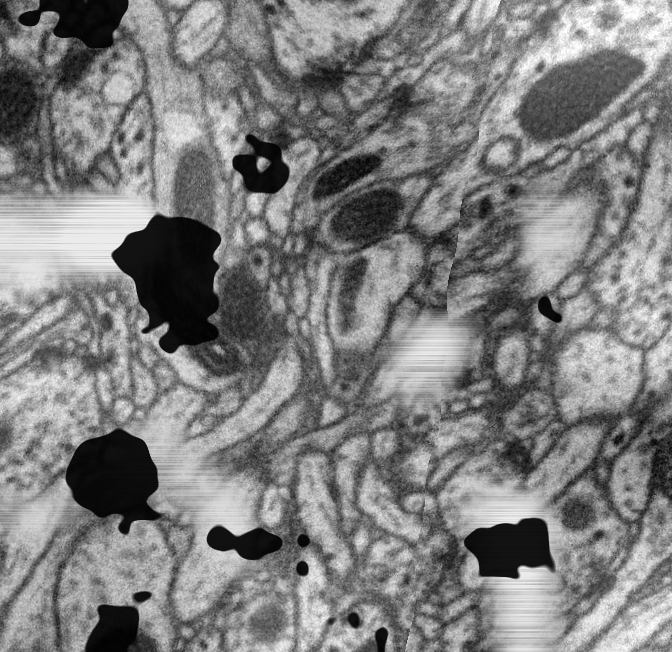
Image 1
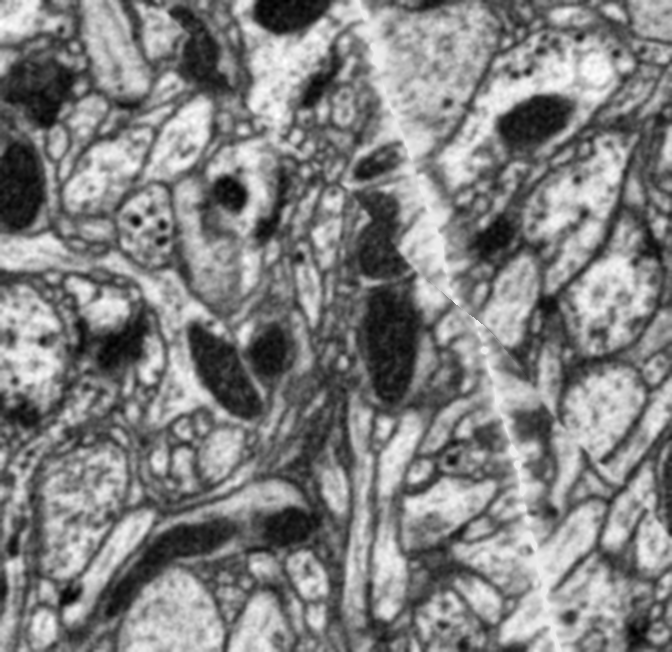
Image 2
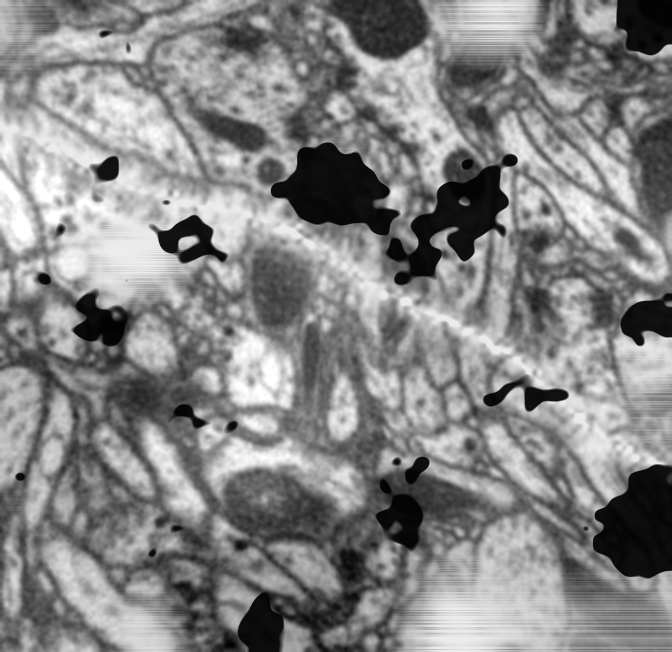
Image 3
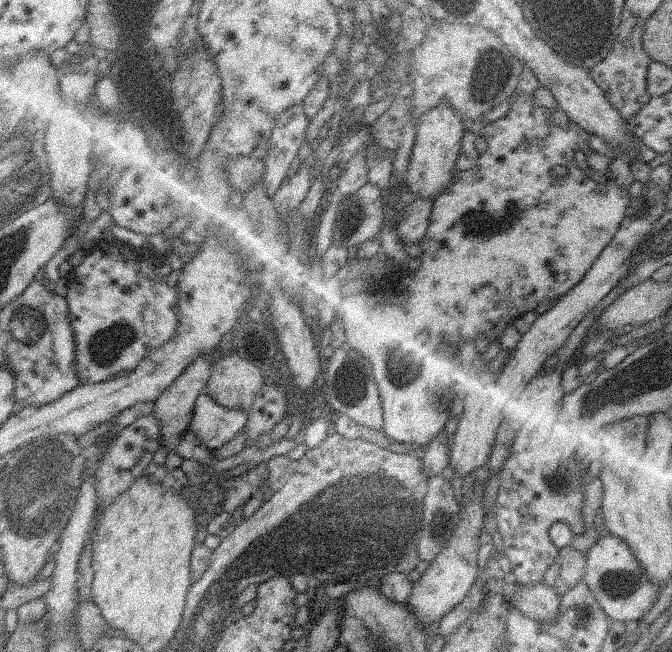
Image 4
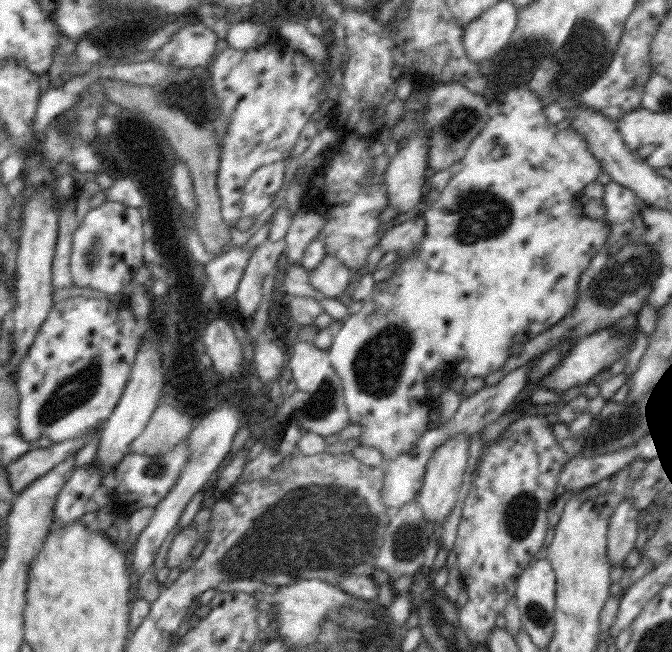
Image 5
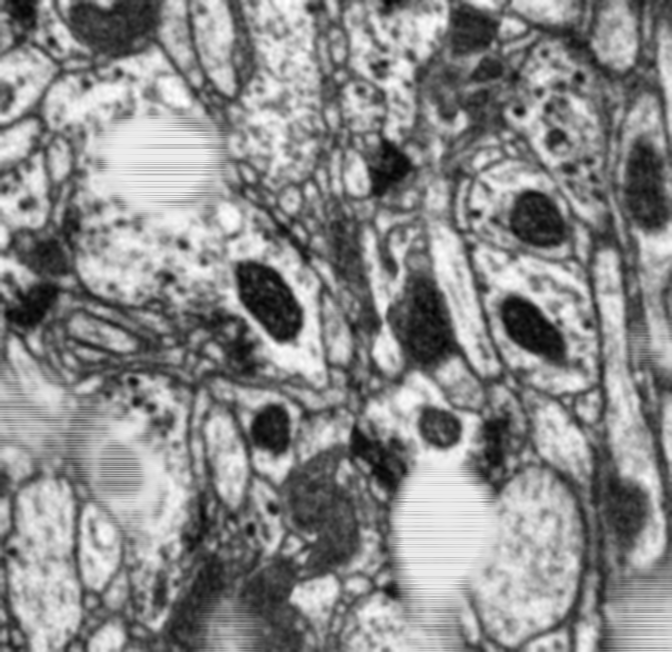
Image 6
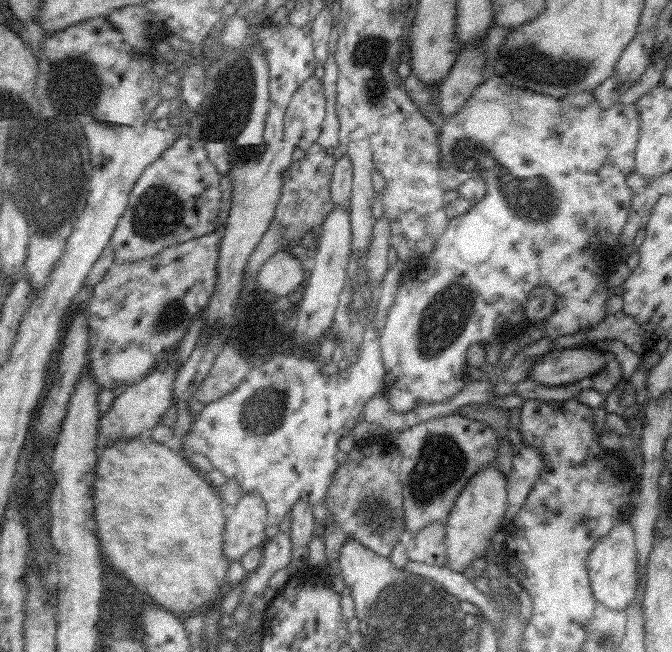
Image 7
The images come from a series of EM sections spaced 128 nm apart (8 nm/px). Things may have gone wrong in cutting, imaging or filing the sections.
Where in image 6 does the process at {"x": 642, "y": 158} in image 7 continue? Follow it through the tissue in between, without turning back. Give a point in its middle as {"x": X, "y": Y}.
{"x": 11, "y": 86}

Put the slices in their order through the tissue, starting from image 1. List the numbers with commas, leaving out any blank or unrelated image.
1, 2, 3, 4, 5, 6, 7

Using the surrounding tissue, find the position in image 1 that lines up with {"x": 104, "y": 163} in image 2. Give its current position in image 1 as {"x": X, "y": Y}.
{"x": 98, "y": 74}

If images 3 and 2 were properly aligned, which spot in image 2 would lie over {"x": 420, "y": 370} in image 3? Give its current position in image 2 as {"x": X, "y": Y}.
{"x": 227, "y": 405}

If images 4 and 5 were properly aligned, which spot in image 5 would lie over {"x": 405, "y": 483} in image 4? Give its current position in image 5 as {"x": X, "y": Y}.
{"x": 375, "y": 493}

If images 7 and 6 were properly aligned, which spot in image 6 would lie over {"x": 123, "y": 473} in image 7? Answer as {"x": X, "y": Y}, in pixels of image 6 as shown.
{"x": 562, "y": 490}

